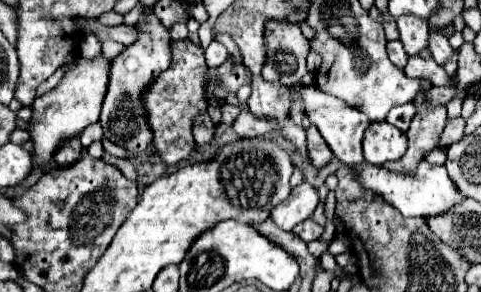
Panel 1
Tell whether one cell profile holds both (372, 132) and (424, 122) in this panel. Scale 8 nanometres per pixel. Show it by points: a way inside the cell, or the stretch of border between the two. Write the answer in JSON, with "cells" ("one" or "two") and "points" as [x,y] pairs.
{"cells":"two","points":[[383,166],[388,162],[398,161],[407,152],[408,137],[406,136],[406,134]]}

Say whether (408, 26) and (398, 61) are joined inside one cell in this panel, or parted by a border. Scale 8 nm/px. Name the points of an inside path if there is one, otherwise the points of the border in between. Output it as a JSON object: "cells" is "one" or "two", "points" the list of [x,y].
{"cells":"two","points":[[397,39],[401,40],[401,43],[403,44],[405,51],[407,51],[407,55],[409,56],[409,58]]}

